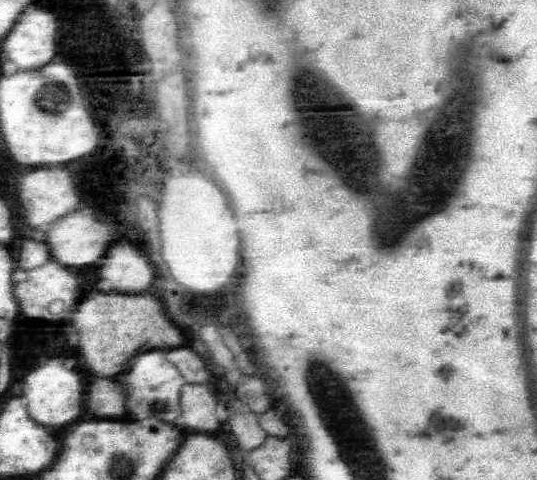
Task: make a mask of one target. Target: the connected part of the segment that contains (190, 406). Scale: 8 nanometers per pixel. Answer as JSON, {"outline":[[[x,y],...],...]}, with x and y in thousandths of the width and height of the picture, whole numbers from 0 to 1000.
{"outline":[[[382,800],[337,804],[337,873],[345,890],[363,898],[400,898],[412,881],[404,873],[408,833]]]}

